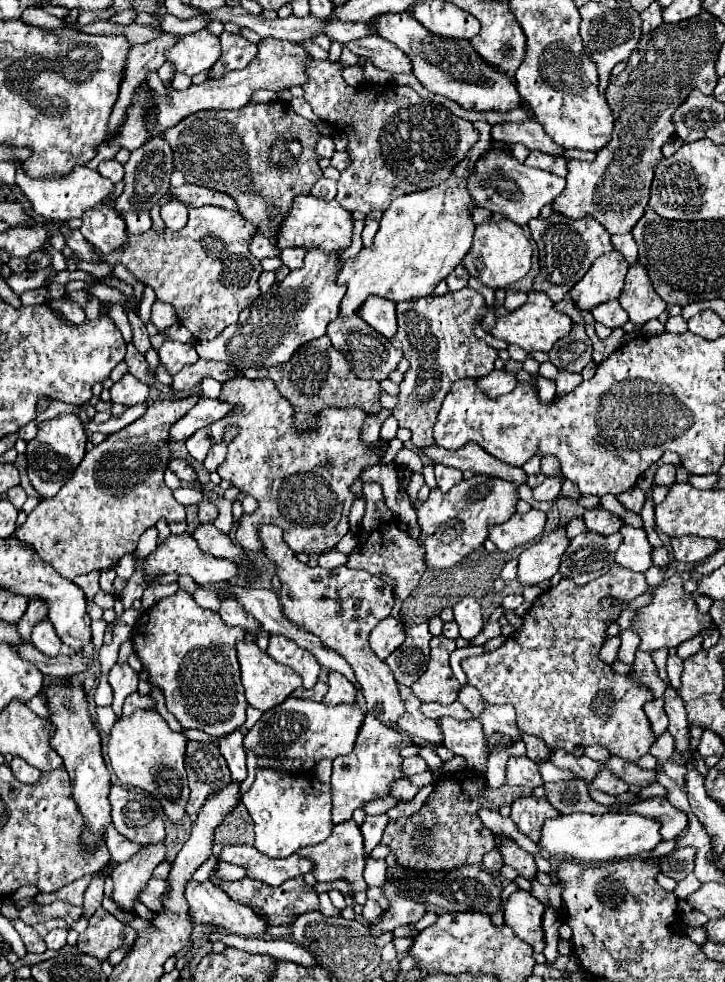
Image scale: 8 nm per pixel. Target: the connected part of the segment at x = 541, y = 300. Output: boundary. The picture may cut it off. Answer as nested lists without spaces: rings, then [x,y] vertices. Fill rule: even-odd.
[[[529,292],[529,300],[521,308],[517,308],[515,312],[509,312],[503,318],[497,318],[493,336],[501,338],[509,344],[517,344],[527,352],[535,352],[535,350],[549,352],[559,338],[569,336],[571,328],[573,328],[573,320],[567,314],[557,312],[545,292]]]

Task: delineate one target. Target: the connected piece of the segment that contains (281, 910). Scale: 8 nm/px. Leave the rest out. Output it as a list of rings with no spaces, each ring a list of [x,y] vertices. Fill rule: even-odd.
[[[211,870],[209,880],[219,886],[231,900],[239,902],[239,904],[247,904],[249,908],[253,908],[253,912],[261,918],[267,920],[269,926],[285,926],[291,924],[297,916],[305,914],[305,912],[313,912],[319,910],[319,896],[315,892],[315,888],[307,886],[303,878],[291,878],[289,882],[283,882],[281,886],[269,886],[261,880],[253,880],[253,878],[243,878],[237,882],[229,882],[229,880],[219,880],[215,870]]]

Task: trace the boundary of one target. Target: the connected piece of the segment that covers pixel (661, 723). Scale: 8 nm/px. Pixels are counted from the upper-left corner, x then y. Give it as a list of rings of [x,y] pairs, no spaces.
[[[651,700],[649,704],[643,706],[649,722],[651,722],[651,730],[655,734],[655,738],[659,738],[665,730],[667,730],[667,714],[663,710],[663,700]]]

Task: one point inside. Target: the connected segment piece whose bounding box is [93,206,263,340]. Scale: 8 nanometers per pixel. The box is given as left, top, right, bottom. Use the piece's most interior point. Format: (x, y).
(205, 271)

